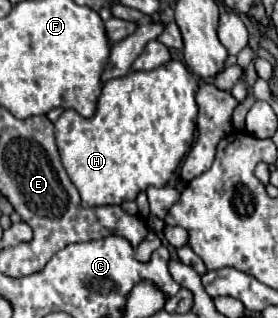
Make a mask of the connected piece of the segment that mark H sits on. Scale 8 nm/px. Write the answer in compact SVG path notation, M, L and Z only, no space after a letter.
M170 60L156 70L138 70L122 78L108 80L98 98L94 118L82 118L76 110L64 110L56 122L56 146L70 180L80 192L82 206L122 204L124 200L136 200L138 192L146 190L148 186L168 184L196 136L196 92L196 76L186 68L186 64Z

